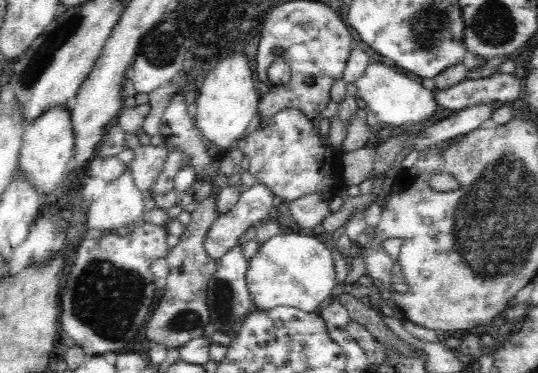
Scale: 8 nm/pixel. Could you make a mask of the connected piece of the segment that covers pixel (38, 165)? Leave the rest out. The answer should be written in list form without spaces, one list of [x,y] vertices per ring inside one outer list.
[[[65,105],[51,107],[30,123],[23,132],[17,170],[42,195],[49,195],[59,183],[64,181],[71,167],[75,138],[70,111]]]

